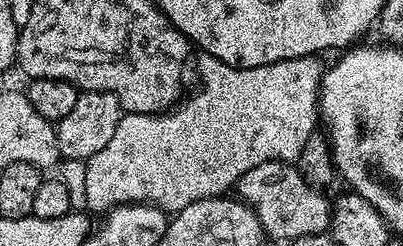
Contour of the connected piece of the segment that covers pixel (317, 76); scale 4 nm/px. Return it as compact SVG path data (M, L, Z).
M198 53L195 58L195 66L197 62L197 91L194 92L193 95L186 97L184 101L180 104L173 107L171 110L165 111L164 114L126 114L122 113L121 119L119 120L119 128L115 128L114 136L111 136L110 143L103 149L100 149L99 152L95 154L95 156L86 159L86 195L87 195L87 208L90 213L95 214L95 212L99 212L98 214L108 213L110 210L117 206L128 206L131 202L140 202L147 206L157 206L161 210L166 212L176 212L182 210L183 208L187 208L187 204L195 204L195 200L207 200L208 198L219 198L225 195L228 195L230 191L236 187L237 181L242 178L247 172L251 172L251 168L259 168L259 164L267 164L268 162L288 162L290 164L296 163L300 156L300 153L303 152L304 145L307 144L307 140L309 137L315 134L315 128L313 128L313 121L316 123L319 118L319 95L321 92L321 77L325 75L327 66L326 63L321 63L322 59L315 54L308 54L307 56L303 56L302 58L292 58L291 60L279 60L275 64L267 64L266 66L256 66L255 68L243 68L242 66L232 66L231 64L223 64L219 60L215 60L215 56L211 56L210 54Z

